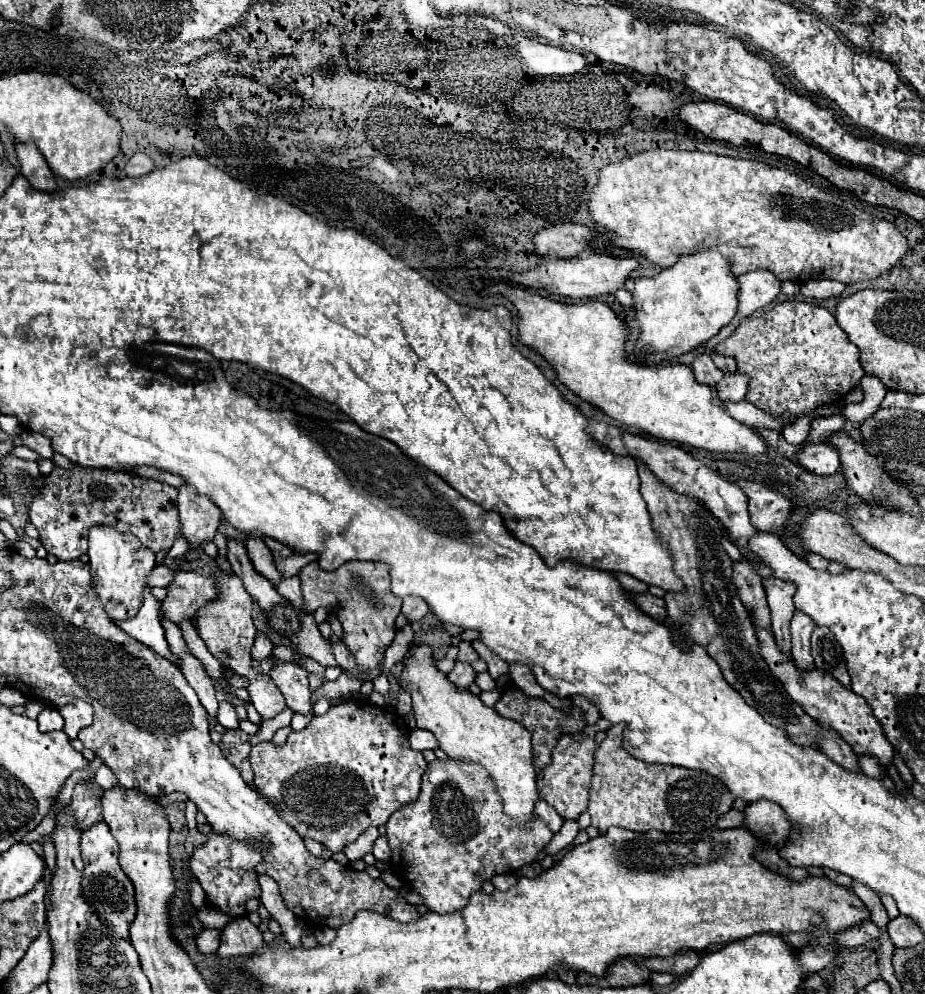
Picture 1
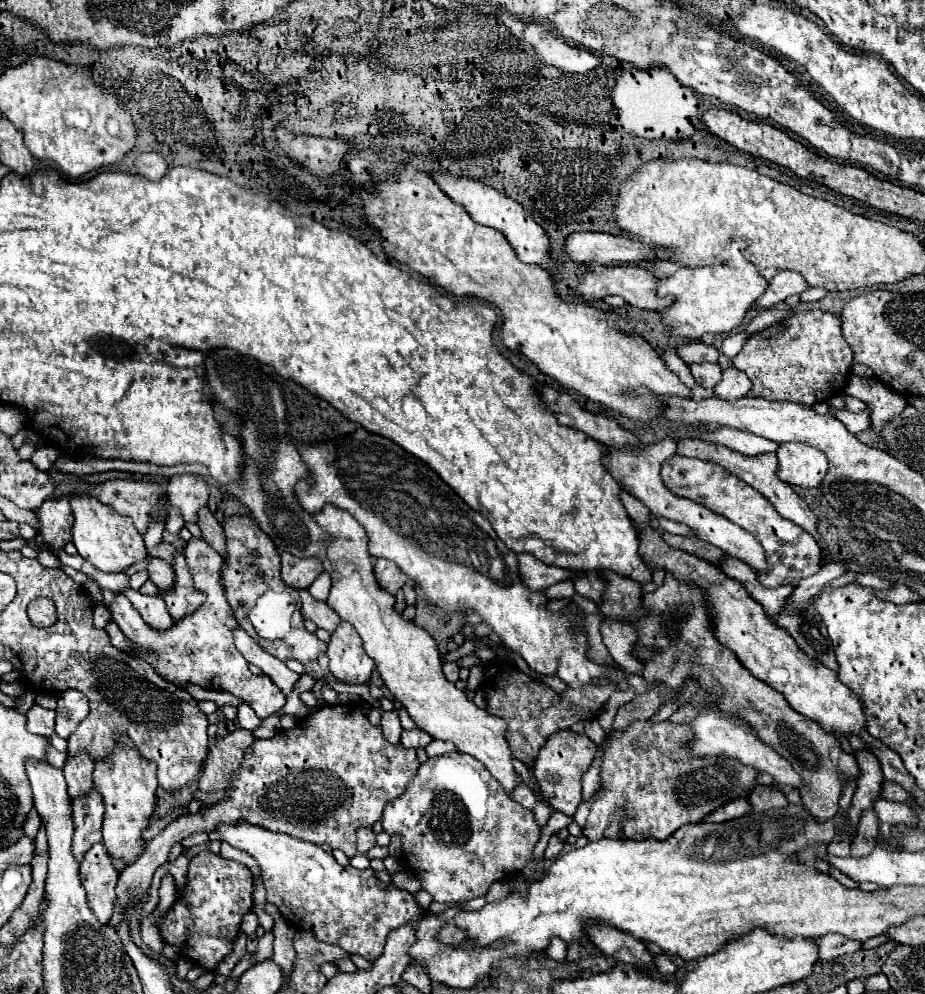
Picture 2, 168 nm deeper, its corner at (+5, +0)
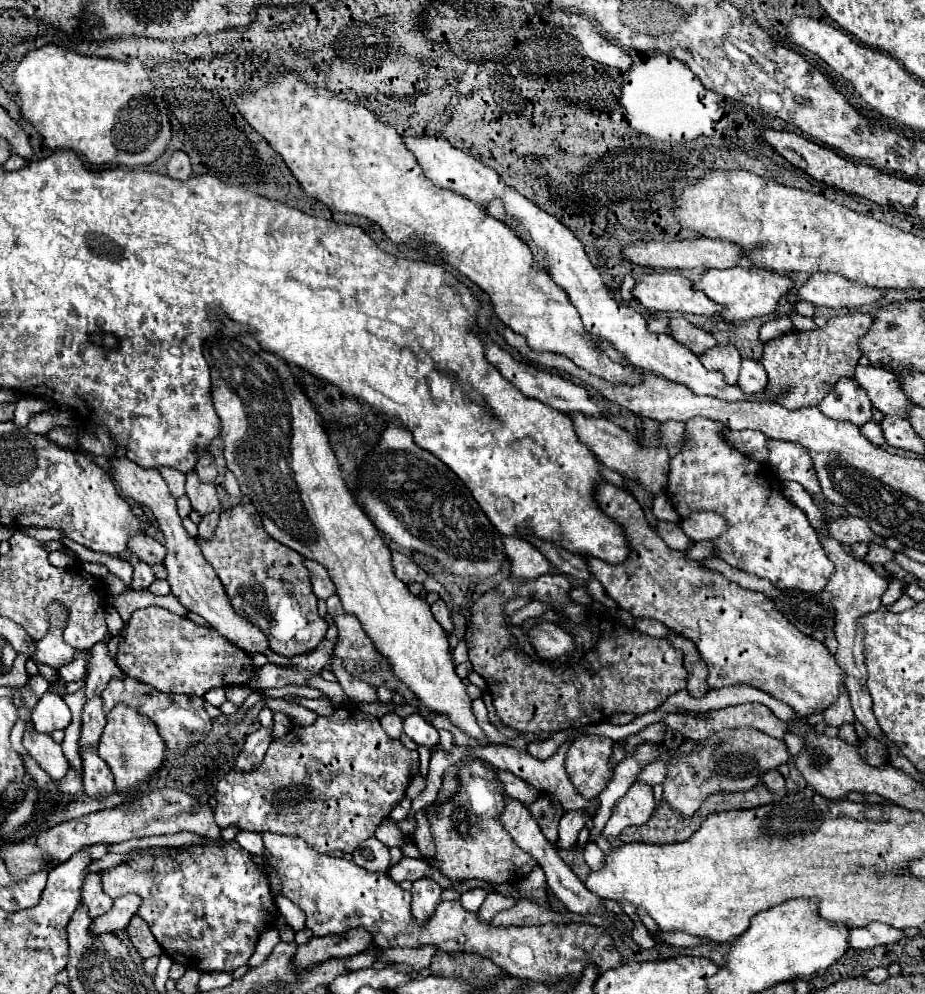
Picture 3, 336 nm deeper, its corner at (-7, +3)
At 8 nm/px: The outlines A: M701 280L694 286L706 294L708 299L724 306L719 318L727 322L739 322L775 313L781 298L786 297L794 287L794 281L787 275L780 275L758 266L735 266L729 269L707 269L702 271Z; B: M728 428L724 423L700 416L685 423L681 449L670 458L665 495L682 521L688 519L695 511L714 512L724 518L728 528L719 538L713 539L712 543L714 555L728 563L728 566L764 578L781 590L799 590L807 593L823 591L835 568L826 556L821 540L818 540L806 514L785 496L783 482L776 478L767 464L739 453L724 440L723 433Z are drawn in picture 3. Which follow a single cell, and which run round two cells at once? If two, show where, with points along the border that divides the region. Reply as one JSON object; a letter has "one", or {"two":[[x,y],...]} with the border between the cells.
{"A":"one","B":"one"}

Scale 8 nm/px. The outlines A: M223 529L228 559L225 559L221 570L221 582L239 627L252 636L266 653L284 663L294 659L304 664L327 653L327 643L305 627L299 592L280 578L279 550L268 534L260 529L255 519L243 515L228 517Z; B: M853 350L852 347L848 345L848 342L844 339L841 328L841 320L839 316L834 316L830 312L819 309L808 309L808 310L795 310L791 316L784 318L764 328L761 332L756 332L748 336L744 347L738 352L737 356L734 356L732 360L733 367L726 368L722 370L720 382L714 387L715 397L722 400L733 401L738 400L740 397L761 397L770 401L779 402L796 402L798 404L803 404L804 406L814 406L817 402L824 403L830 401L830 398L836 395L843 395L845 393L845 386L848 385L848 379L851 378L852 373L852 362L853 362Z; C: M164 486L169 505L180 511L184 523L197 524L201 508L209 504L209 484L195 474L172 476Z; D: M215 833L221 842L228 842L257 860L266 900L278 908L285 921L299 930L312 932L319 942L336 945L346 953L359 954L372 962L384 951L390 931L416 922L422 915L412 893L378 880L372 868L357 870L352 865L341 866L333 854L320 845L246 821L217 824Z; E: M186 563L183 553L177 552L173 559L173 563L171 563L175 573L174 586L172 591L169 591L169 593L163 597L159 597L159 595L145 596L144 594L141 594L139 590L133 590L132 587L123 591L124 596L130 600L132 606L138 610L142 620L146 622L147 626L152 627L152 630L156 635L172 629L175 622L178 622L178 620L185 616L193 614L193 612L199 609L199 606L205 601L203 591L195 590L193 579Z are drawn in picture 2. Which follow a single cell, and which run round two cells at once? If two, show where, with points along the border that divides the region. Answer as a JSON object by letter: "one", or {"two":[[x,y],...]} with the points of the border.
{"A":"one","B":{"two":[[732,367],[740,369],[750,381],[746,396]]},"C":"one","D":"one","E":{"two":[[163,597],[163,602],[174,623]]}}

